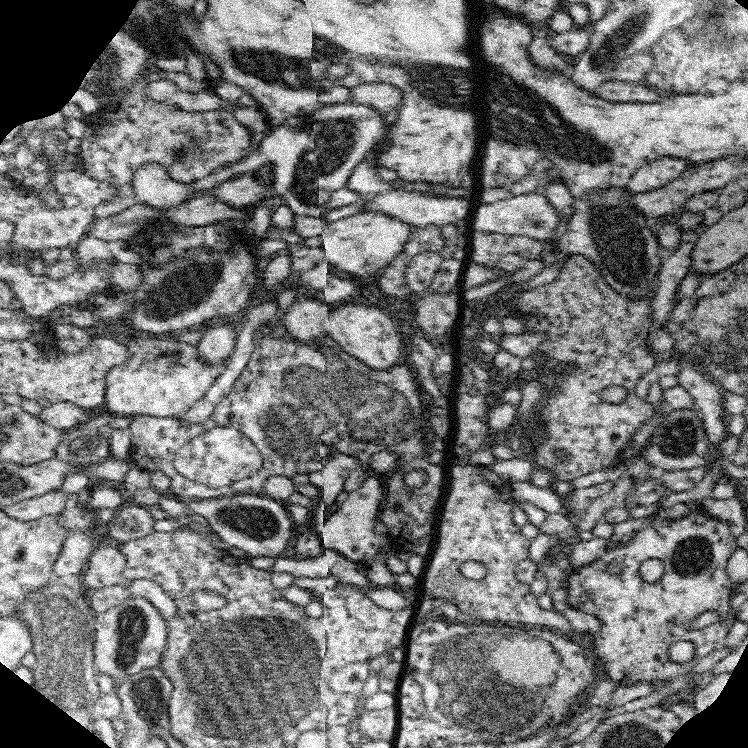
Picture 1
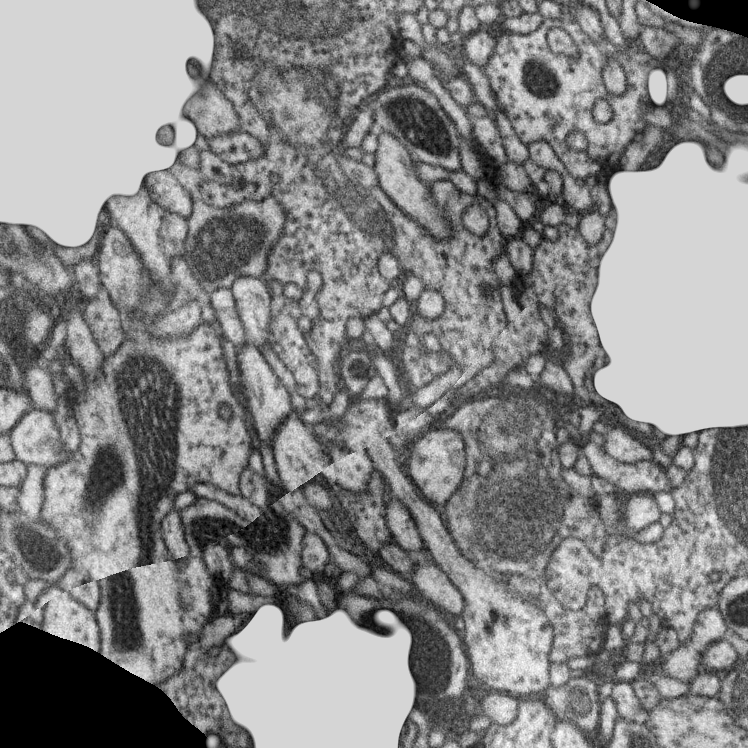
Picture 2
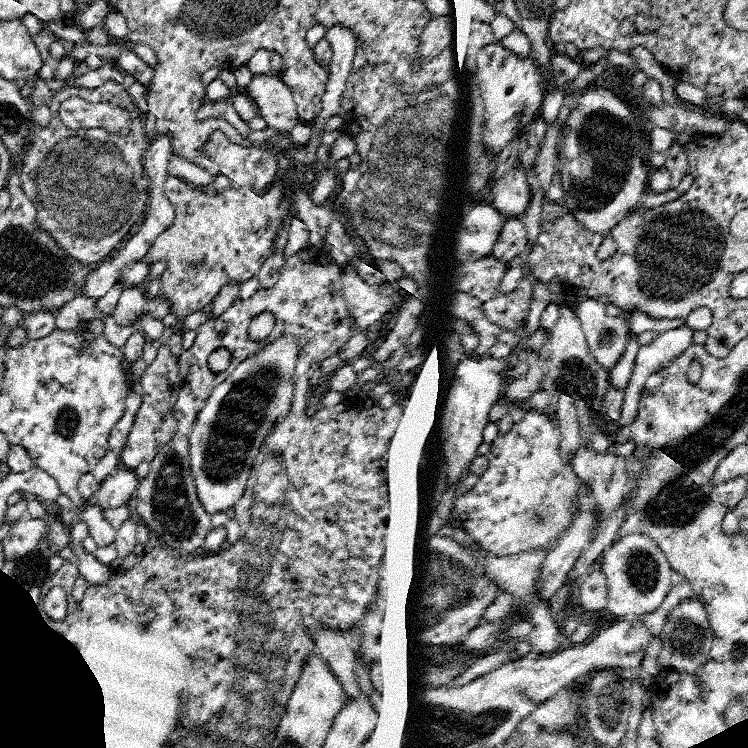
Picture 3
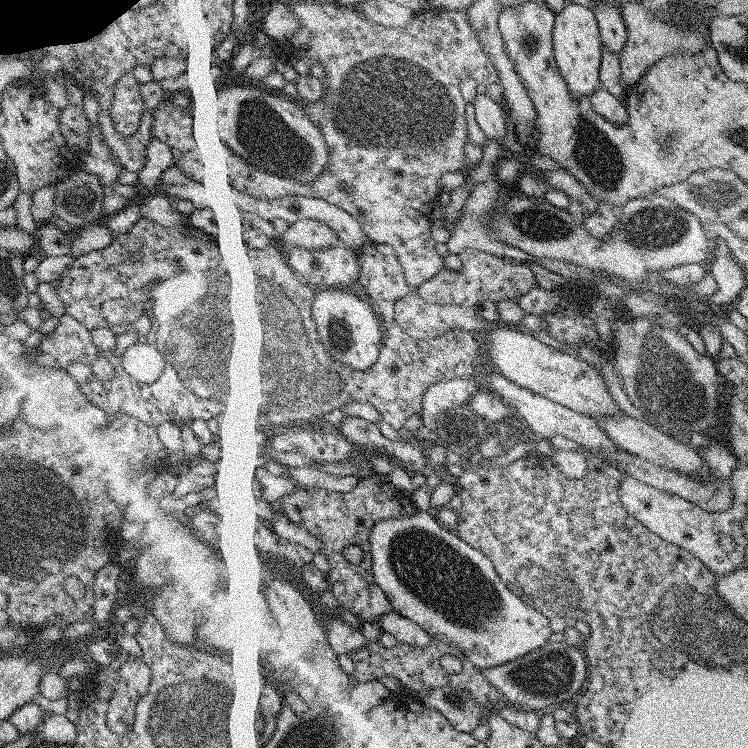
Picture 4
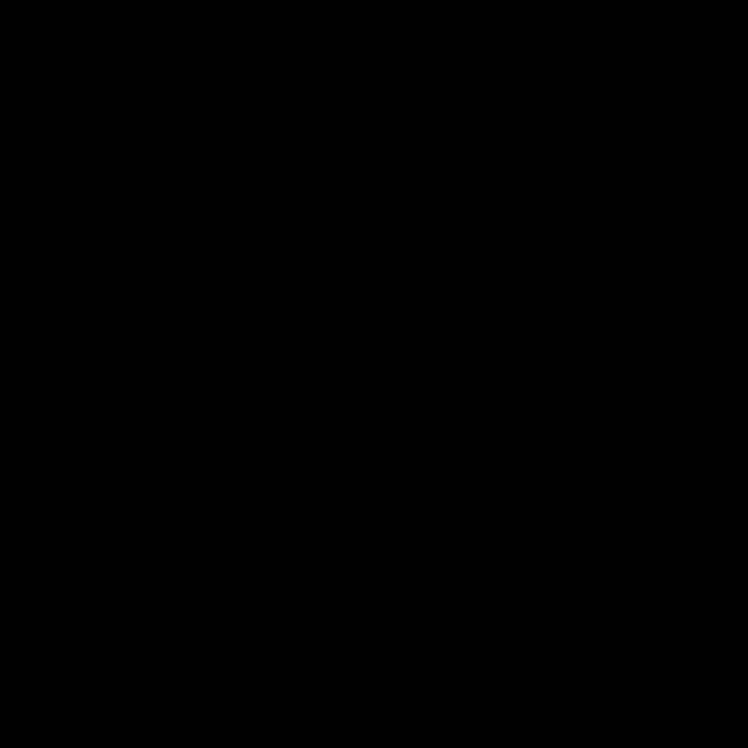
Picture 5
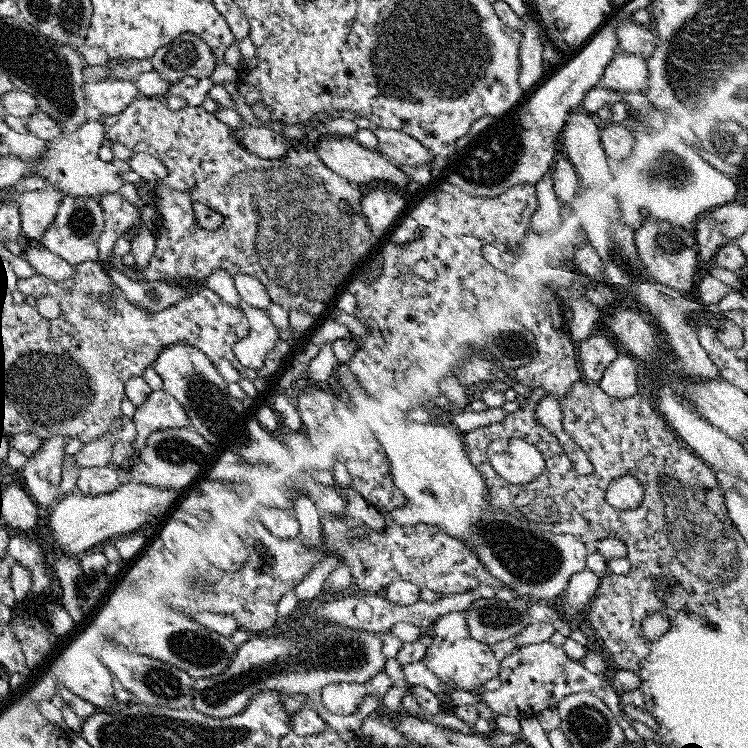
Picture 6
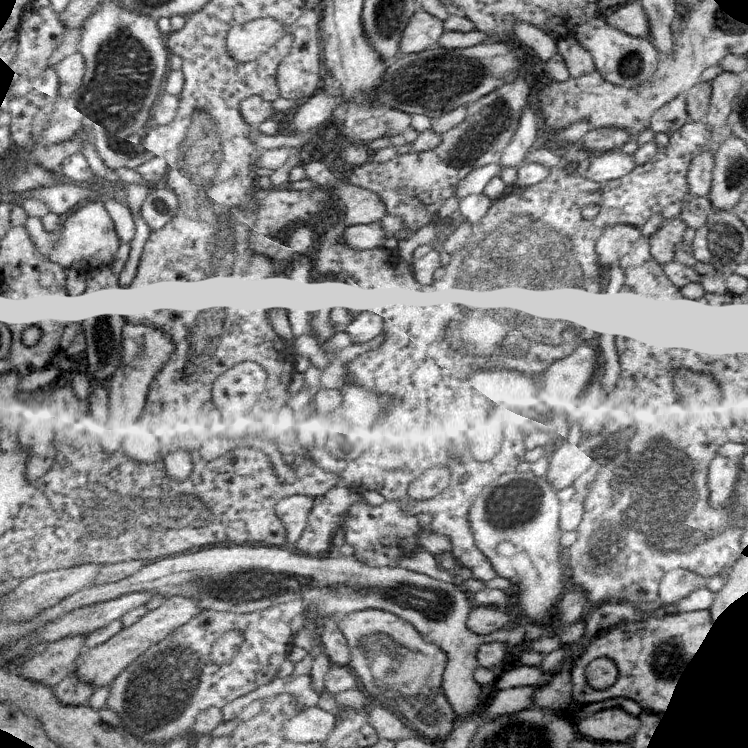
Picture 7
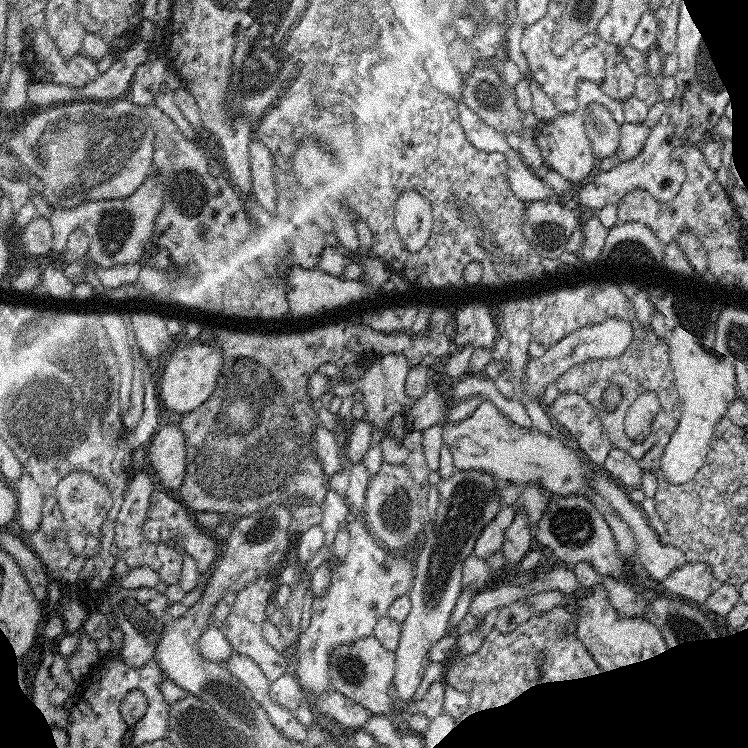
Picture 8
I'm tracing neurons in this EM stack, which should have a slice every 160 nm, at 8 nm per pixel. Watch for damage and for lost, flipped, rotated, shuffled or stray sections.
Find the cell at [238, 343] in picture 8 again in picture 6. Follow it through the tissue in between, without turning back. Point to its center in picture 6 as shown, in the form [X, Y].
[319, 239]

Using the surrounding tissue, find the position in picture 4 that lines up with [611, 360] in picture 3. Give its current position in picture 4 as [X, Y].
[493, 184]

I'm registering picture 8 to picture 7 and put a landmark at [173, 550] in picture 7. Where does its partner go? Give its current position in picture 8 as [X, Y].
[303, 25]

